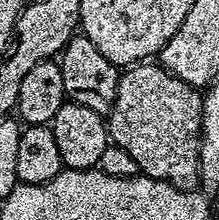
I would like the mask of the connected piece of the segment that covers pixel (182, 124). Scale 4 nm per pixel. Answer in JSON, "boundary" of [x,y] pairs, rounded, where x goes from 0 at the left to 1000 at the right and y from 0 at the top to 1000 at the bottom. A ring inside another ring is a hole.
{"boundary":[[[708,282],[594,295],[548,341],[534,427],[479,527],[502,650],[553,664],[626,736],[639,786],[813,855],[913,850],[909,623],[927,591],[913,405],[845,377]]]}

